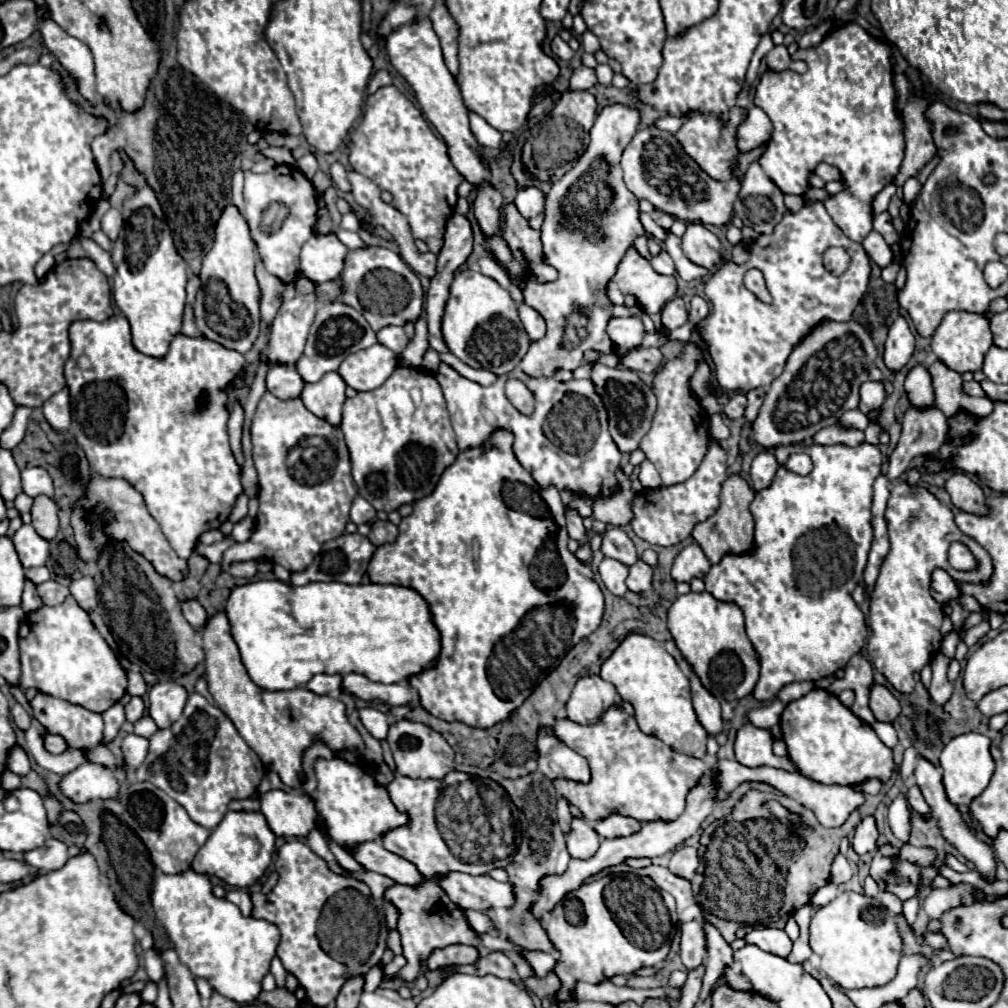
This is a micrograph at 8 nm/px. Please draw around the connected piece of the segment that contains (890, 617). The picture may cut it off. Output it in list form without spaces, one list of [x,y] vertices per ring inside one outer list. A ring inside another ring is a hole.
[[[896,483],[890,491],[888,509],[886,509],[888,537],[890,537],[890,553],[884,559],[880,569],[872,599],[870,599],[870,637],[868,637],[868,655],[872,665],[884,673],[884,677],[892,683],[894,689],[910,693],[914,689],[914,673],[920,671],[930,659],[938,653],[942,635],[940,625],[946,617],[944,603],[936,601],[930,595],[932,571],[944,569],[954,581],[962,583],[988,583],[994,567],[990,553],[978,545],[972,537],[964,535],[956,523],[954,513],[942,505],[928,489]],[[914,517],[912,523],[908,519]],[[960,541],[970,547],[970,551],[978,559],[976,571],[956,571],[948,563],[948,547],[950,543]]]

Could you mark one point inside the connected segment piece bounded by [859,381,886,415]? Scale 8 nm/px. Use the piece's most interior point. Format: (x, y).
(868, 389)

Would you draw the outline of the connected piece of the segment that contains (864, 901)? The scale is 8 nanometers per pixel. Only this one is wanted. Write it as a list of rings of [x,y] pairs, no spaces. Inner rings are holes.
[[[844,891],[828,905],[814,909],[810,921],[810,947],[820,957],[820,969],[842,989],[862,989],[888,983],[896,975],[902,957],[902,939],[894,915],[876,905],[874,899]],[[874,907],[874,919],[866,919],[866,909]]]

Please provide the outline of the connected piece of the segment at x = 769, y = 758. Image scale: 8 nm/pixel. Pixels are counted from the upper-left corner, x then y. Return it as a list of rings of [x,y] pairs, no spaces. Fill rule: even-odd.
[[[746,721],[736,733],[734,751],[736,759],[746,767],[758,767],[758,765],[770,765],[770,767],[782,767],[788,771],[796,771],[788,759],[780,759],[772,753],[774,735],[770,729],[760,729]]]

